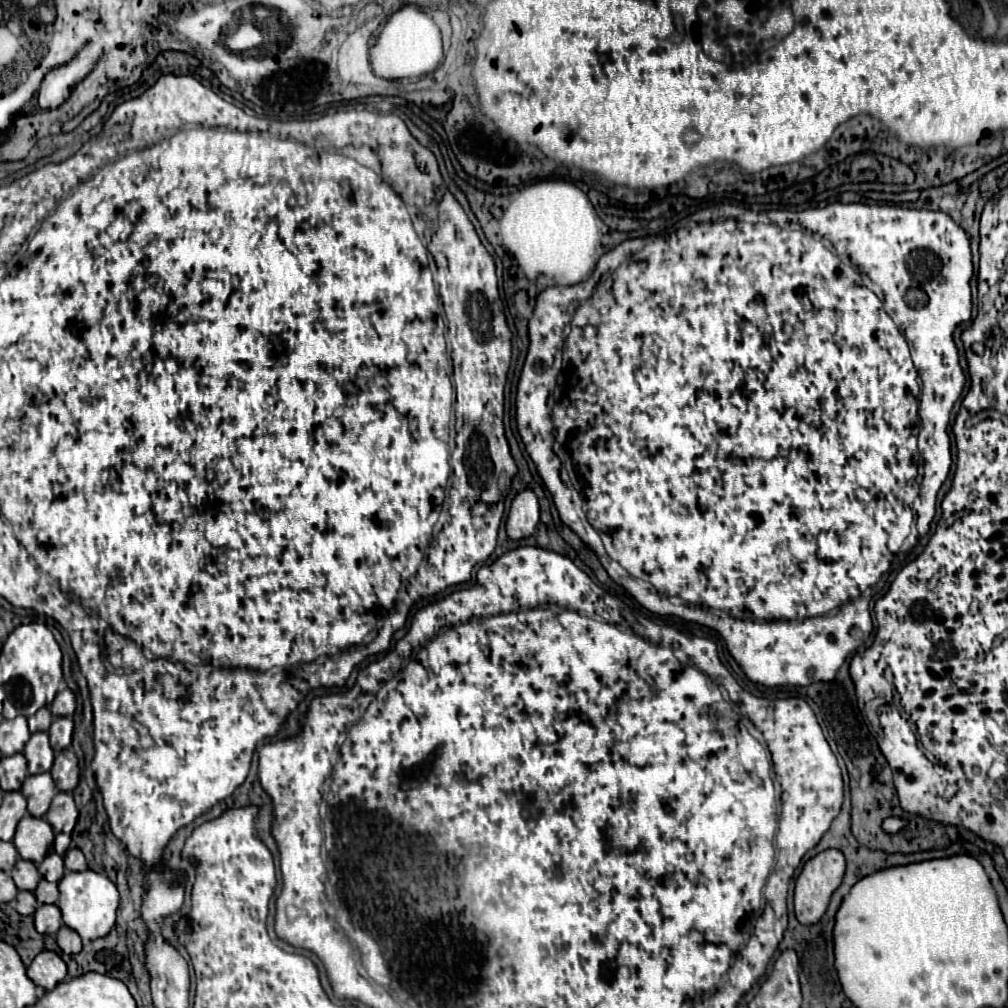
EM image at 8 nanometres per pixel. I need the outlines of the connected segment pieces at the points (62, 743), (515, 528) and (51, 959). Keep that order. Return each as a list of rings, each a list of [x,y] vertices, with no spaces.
[[[55,717],[55,721],[49,727],[49,739],[51,739],[53,751],[59,753],[65,747],[69,747],[71,745],[71,735],[73,735],[73,719]]]
[[[525,489],[511,503],[509,519],[507,519],[507,525],[505,525],[507,527],[507,535],[511,539],[529,537],[529,535],[533,535],[537,523],[539,523],[537,497],[535,497],[533,491]]]
[[[41,951],[29,965],[27,975],[35,985],[41,985],[47,991],[51,991],[57,983],[61,983],[67,977],[67,965],[57,953]]]

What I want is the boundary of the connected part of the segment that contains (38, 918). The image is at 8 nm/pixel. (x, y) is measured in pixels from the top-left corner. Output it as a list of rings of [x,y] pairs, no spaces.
[[[41,905],[35,911],[35,927],[43,935],[55,935],[63,925],[61,911],[57,905]]]

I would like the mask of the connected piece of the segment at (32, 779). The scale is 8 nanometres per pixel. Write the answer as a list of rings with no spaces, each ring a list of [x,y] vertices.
[[[41,773],[41,775],[29,775],[21,787],[21,793],[25,795],[29,803],[29,813],[33,817],[43,817],[57,793],[57,787],[51,779],[51,773]]]

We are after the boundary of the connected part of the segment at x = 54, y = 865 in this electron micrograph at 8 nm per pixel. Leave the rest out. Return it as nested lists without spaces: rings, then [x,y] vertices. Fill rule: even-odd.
[[[49,853],[47,859],[37,865],[37,869],[39,869],[39,873],[41,873],[47,881],[55,881],[55,883],[57,883],[57,881],[63,877],[63,873],[65,873],[63,857],[57,855],[57,853]]]

